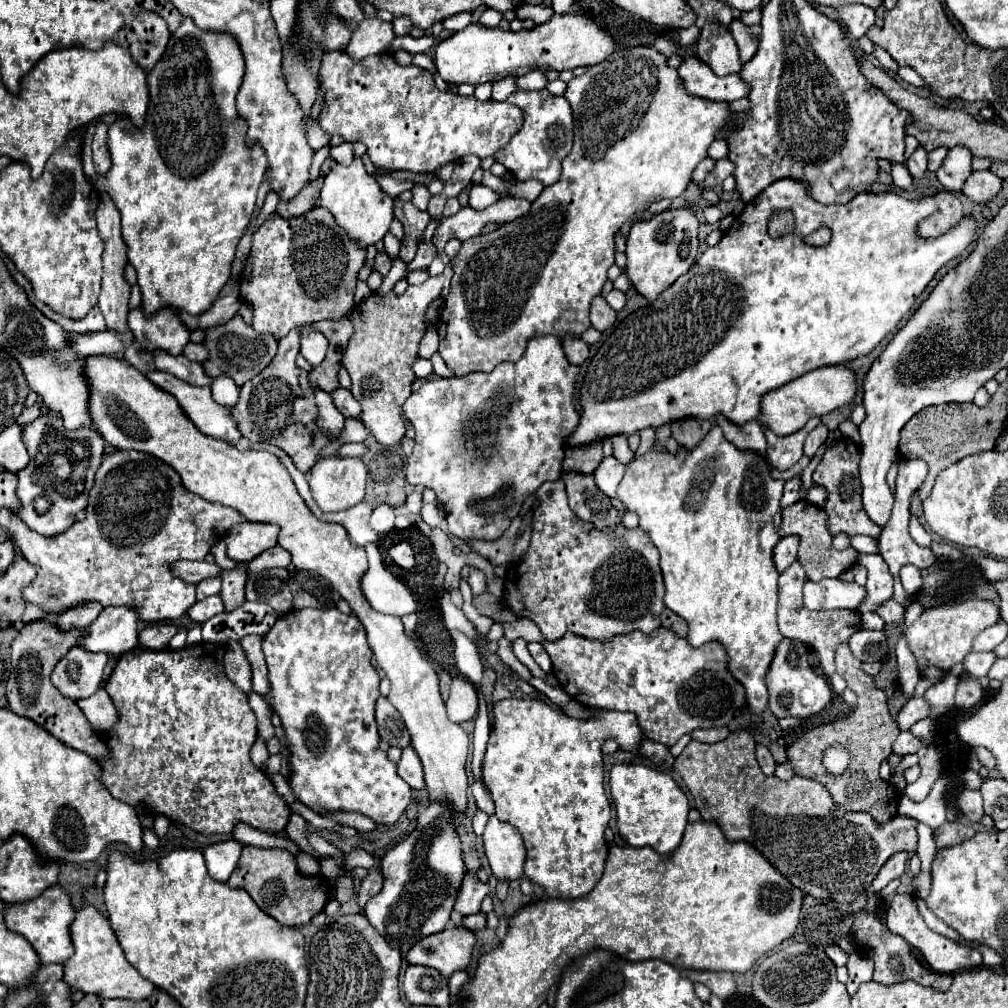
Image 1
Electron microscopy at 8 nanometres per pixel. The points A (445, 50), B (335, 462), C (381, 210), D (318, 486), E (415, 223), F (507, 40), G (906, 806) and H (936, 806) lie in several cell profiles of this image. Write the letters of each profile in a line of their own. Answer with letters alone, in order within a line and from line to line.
A F
B D
C
E
G H

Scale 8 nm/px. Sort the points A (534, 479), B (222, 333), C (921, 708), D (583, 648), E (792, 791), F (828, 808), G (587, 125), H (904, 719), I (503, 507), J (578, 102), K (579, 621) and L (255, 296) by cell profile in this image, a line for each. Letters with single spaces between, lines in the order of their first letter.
A I
B
C H
D
E F
G J
K
L

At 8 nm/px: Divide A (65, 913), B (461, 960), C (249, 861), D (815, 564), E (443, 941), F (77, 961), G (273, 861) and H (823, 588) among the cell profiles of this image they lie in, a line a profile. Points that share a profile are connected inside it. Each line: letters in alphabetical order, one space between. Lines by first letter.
A
B E
C G
D
F
H

